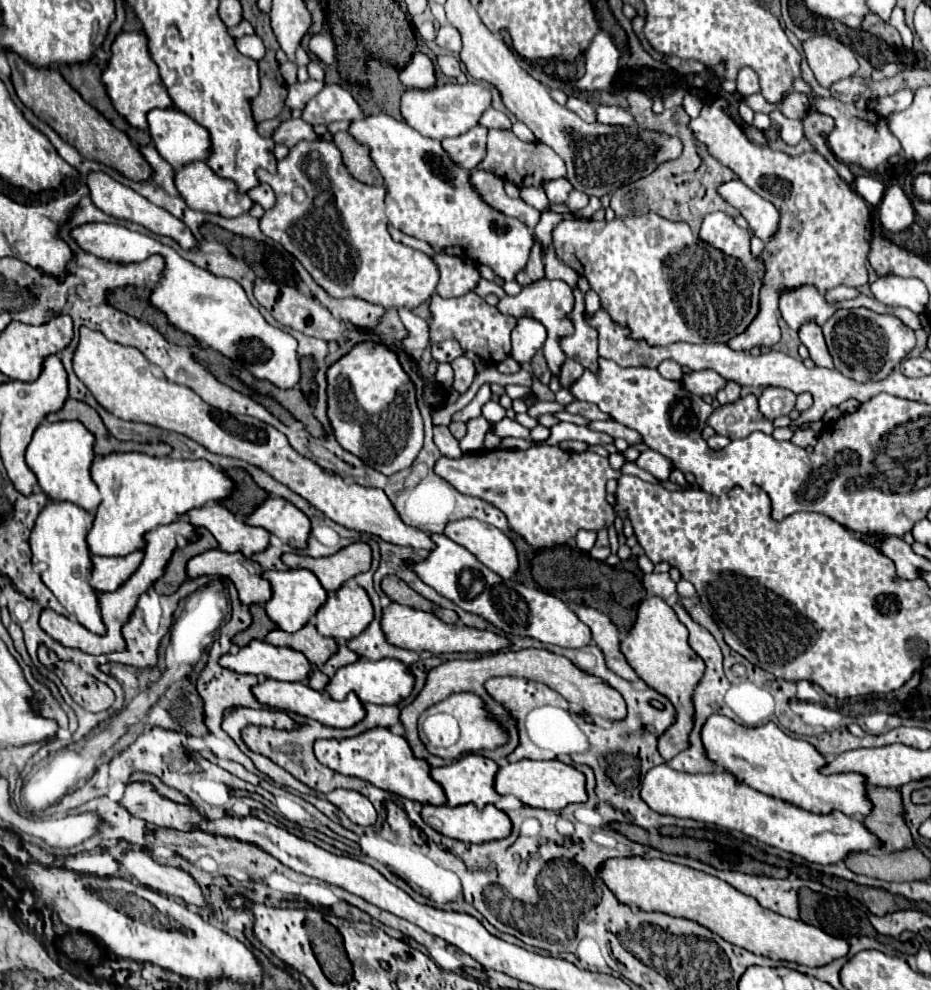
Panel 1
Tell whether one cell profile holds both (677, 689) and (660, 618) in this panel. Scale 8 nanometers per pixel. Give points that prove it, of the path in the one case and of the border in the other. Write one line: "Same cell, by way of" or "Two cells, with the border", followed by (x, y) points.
Same cell, by way of (668, 644)

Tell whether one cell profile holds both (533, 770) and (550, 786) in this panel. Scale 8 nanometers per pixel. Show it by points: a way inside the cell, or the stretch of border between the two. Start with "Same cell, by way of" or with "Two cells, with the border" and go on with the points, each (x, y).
Same cell, by way of (540, 783)

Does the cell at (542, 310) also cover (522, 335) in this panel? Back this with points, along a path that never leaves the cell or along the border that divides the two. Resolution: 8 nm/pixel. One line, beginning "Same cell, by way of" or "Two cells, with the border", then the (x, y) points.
Two cells, with the border (517, 318), (533, 317), (546, 327), (547, 342), (545, 342), (545, 346), (541, 350)

